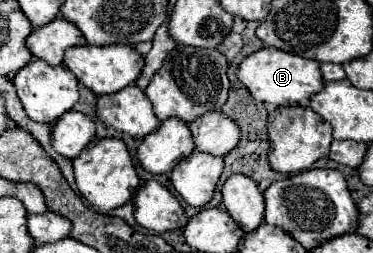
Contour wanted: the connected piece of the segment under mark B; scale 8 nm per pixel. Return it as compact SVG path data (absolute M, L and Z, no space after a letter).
M263 47L251 53L237 69L239 81L249 89L249 93L271 107L281 105L303 105L309 107L311 95L319 93L323 87L323 77L319 71L319 63L313 59L303 59L291 53L283 53L281 49Z

